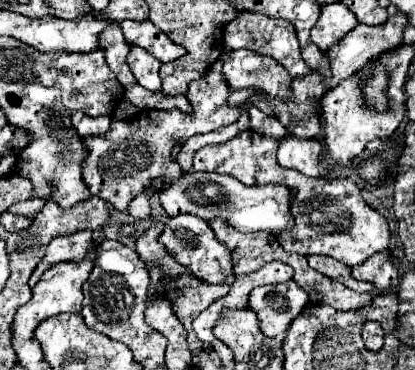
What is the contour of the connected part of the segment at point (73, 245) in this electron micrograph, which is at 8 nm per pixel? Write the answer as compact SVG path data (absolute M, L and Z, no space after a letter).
M81 230L71 236L59 236L51 240L43 260L37 264L35 272L29 278L29 286L33 288L41 280L43 272L59 262L81 262L87 256L87 250L91 250L91 242L93 242L91 230Z

